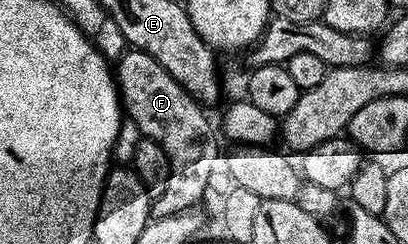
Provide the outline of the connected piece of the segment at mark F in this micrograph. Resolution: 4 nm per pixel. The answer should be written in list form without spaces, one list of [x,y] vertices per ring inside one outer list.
[[[128,48],[118,58],[117,88],[126,116],[137,123],[146,140],[161,143],[165,155],[169,155],[169,179],[165,182],[165,191],[152,200],[152,218],[175,217],[186,209],[195,209],[207,193],[207,184],[219,157],[219,145],[215,142],[217,129],[203,114],[204,106],[187,93],[185,87],[181,87],[181,83],[177,83],[177,79],[153,59],[153,55],[145,55],[140,49]]]

